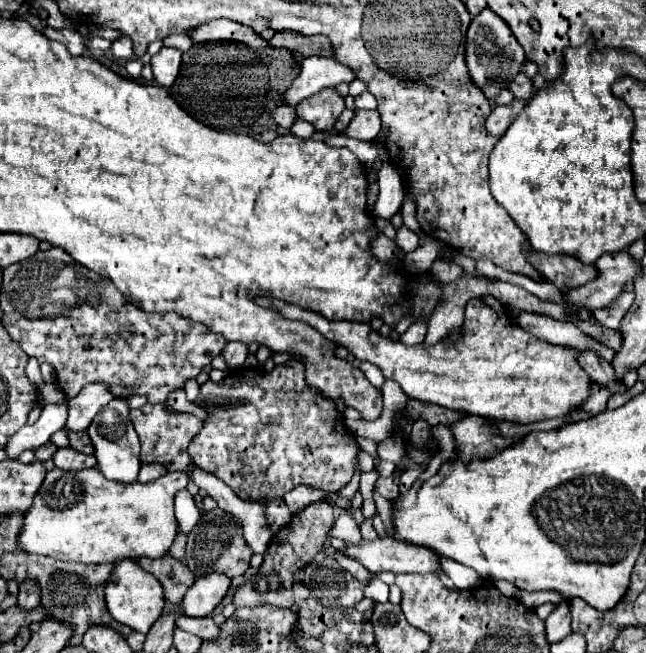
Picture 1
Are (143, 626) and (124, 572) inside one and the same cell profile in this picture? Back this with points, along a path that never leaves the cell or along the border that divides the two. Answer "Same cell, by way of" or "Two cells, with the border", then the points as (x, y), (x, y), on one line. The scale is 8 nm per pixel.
Same cell, by way of (141, 617), (133, 595)

